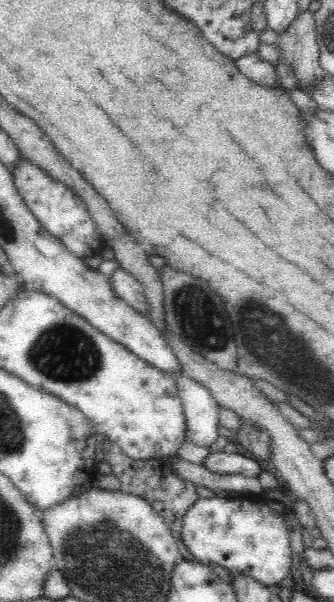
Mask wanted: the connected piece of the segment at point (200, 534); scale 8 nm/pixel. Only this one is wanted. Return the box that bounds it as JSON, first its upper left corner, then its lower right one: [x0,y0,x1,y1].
[181,496,291,586]

